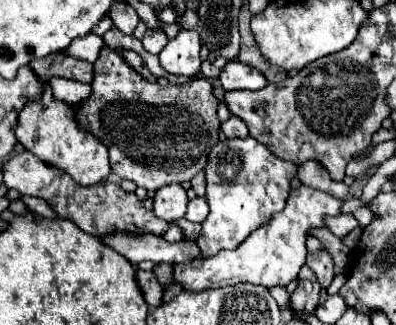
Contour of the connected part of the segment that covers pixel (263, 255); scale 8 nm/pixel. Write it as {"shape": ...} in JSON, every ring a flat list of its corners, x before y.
{"shape":[[301,185,297,191,291,191,287,199,287,207,273,215,273,219,253,231,245,243,241,243,233,251,221,251,215,257,193,259,189,263,173,265,173,283,179,283,185,291,207,291,215,287,227,287,237,283,255,283,255,285,289,285,299,269,305,265,305,239,307,231,313,227,323,227,325,215,339,215,341,199,335,199,323,191]]}

